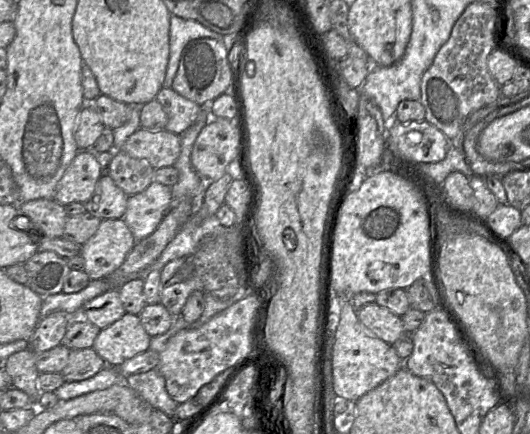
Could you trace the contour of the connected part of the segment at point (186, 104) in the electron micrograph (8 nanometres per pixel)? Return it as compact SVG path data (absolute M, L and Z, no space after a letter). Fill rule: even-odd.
M162 86L155 99L162 105L168 117L164 128L178 135L194 123L202 109L201 105L181 96L171 87Z

